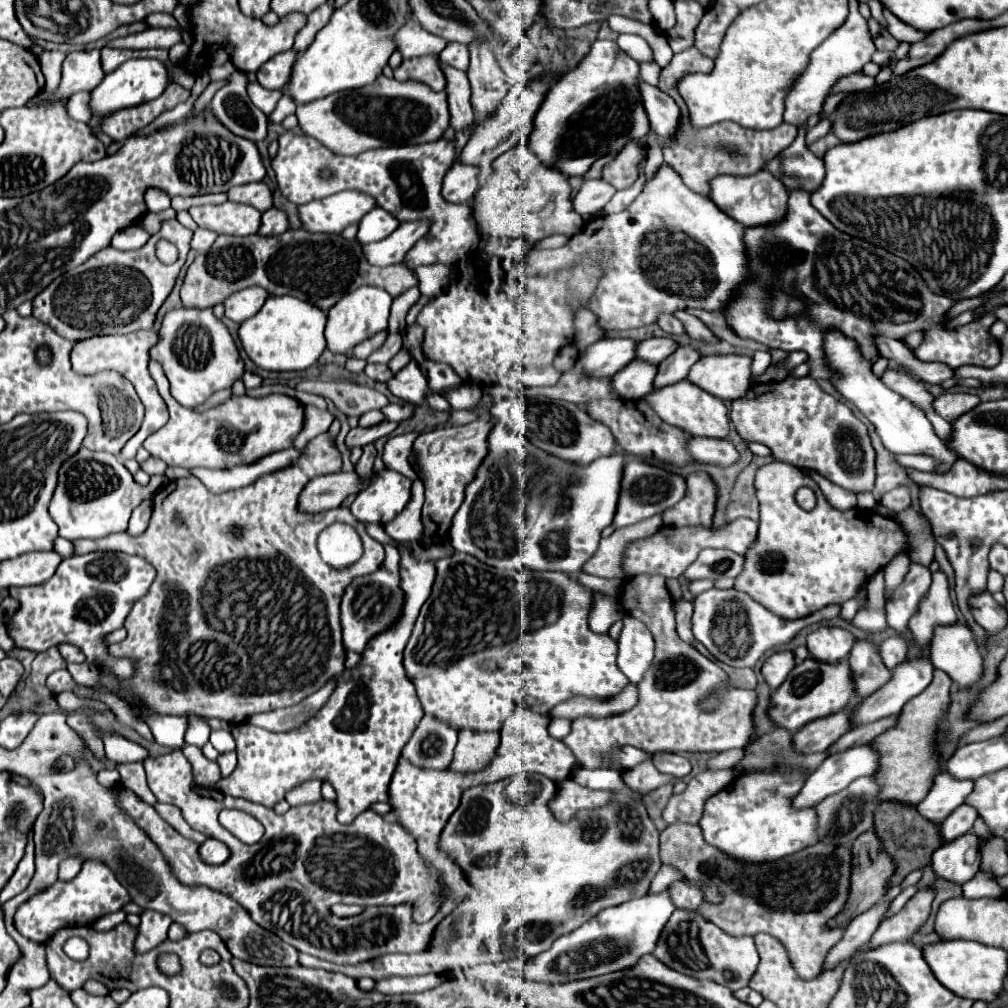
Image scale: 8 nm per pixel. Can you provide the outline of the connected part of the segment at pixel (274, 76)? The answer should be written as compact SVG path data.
M290 48L284 54L276 54L276 58L270 58L258 70L258 82L264 88L270 88L270 90L282 90L282 86L288 84L288 78L290 78L296 54L298 52L294 48Z

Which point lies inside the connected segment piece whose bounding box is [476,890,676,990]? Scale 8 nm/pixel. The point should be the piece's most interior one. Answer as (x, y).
(614, 939)

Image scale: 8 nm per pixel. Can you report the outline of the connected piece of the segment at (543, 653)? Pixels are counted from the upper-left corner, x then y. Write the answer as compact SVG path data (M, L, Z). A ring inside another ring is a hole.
M454 552L450 558L442 558L436 562L436 582L432 586L430 598L426 600L424 608L420 610L420 616L418 616L414 630L412 630L412 636L404 648L404 668L406 668L408 678L416 686L416 692L418 692L418 698L422 702L424 712L432 714L434 718L440 718L440 722L448 722L448 726L456 726L456 730L498 732L502 728L504 720L508 718L508 714L512 714L512 710L516 710L518 706L526 706L530 710L536 710L538 714L550 716L550 712L556 704L560 704L562 700L568 700L576 694L610 698L610 696L618 694L628 684L628 678L616 666L616 654L618 654L616 640L612 640L608 634L594 634L588 628L588 614L590 614L590 608L592 608L594 596L596 596L592 588L584 586L582 582L578 582L576 578L572 578L566 572L532 572L532 578L518 576L516 584L514 584L514 576L516 576L516 572L492 568L488 564L482 564L474 556L462 554L462 552ZM484 662L494 662L496 670L482 670Z

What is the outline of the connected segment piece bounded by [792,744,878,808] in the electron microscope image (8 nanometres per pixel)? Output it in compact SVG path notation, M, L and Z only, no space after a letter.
M870 744L856 746L856 748L850 748L840 754L832 754L822 762L822 766L814 774L810 774L806 778L802 790L794 796L792 804L794 804L794 808L812 808L818 802L822 802L826 796L832 796L832 794L844 790L852 780L862 778L866 774L874 774L876 770L878 770L878 754L874 752L874 748Z

